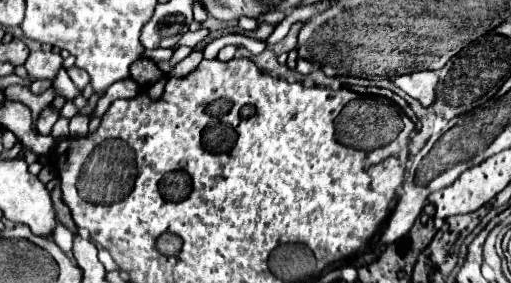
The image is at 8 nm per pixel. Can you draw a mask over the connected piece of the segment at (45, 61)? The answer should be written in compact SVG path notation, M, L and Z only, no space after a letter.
M30 52L30 58L24 62L24 68L28 74L32 74L36 80L38 78L54 78L56 72L62 68L62 56L58 52Z

